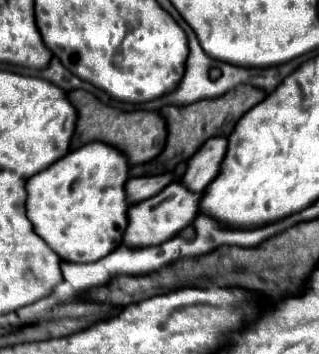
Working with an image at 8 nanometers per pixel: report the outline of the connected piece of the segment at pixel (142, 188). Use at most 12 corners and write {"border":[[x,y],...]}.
{"border":[[173,172],[131,178],[129,204],[157,196],[175,180]]}

